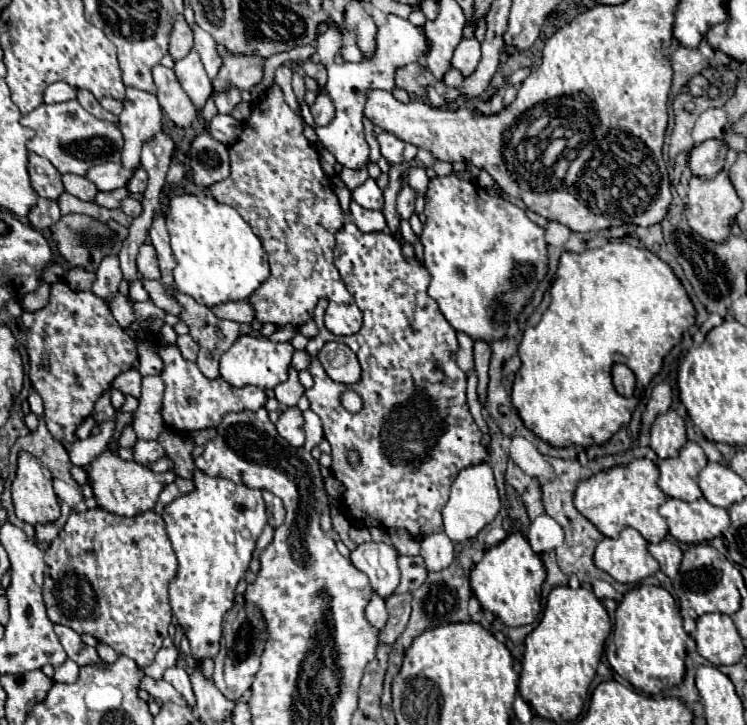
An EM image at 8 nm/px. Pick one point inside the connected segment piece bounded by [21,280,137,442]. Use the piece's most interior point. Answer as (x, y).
(76, 348)

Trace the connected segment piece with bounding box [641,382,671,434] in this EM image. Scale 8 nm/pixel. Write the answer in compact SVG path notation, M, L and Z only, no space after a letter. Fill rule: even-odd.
M661 382L653 388L653 394L647 402L647 410L643 412L643 426L641 426L643 434L649 432L653 418L657 414L663 414L665 410L669 410L669 406L671 406L671 386L669 386L669 382Z

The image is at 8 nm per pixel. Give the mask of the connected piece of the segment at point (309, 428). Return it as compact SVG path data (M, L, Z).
M307 410L303 412L303 418L305 418L305 436L307 436L307 442L305 442L305 448L311 450L315 448L321 440L323 440L323 428L321 428L321 420L319 416L313 412L313 410Z

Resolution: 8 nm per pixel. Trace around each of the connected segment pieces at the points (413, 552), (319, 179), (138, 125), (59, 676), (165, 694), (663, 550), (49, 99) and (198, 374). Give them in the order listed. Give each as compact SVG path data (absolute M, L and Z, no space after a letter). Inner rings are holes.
M391 528L391 530L387 530L387 534L389 534L391 544L397 548L399 554L407 554L407 556L417 556L419 554L421 544L407 530L403 532L403 528Z
M271 82L255 106L257 110L253 108L251 118L243 124L241 138L229 146L229 178L209 188L217 202L233 206L249 222L269 256L271 276L249 296L255 318L263 324L301 326L313 320L317 300L327 298L327 330L335 336L351 336L361 330L363 314L333 266L335 234L345 224L345 214L321 170L317 148L311 148L303 136L303 122L287 106L281 88Z
M127 88L127 98L123 104L125 108L119 116L121 132L125 136L121 164L125 168L135 168L139 166L143 142L161 130L163 112L155 94L137 88Z
M67 660L65 664L61 664L59 668L55 668L55 682L65 682L65 684L73 684L79 678L79 666L73 660Z
M143 678L141 684L139 684L141 690L145 690L149 696L153 696L155 700L161 700L161 702L175 702L175 704L185 704L185 700L181 698L181 694L165 680L153 680L153 678Z
M663 540L659 544L649 544L649 552L651 556L659 562L661 572L669 578L675 578L679 572L679 564L683 558L683 552L679 550L679 546L675 546L669 540Z
M55 82L55 84L51 84L45 90L45 94L43 94L43 102L45 104L67 102L67 100L73 100L73 98L75 98L75 92L73 92L73 88L67 82Z
M153 338L147 340L151 348L161 356L163 360L163 370L161 370L161 380L165 382L165 394L163 394L163 420L165 424L179 432L179 434L189 434L193 430L203 430L209 426L219 426L223 416L229 412L243 412L243 410L259 410L265 402L265 390L257 386L243 386L235 388L227 384L223 378L209 380L195 362L185 360L179 352L177 344L163 344L155 342Z

